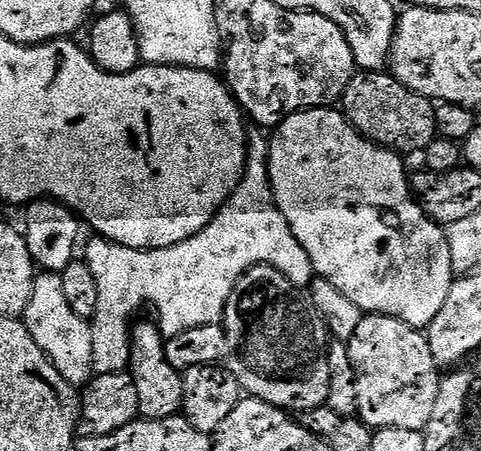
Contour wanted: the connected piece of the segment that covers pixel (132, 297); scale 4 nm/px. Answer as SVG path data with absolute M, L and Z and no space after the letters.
M253 131L248 137L248 161L244 164L244 176L240 180L240 185L233 190L232 197L216 211L215 218L196 236L186 238L186 242L178 242L174 246L147 250L127 248L103 238L92 238L85 248L83 245L83 263L90 266L90 274L94 274L94 282L98 286L98 310L90 321L94 338L92 370L96 376L123 373L129 367L131 346L128 342L120 344L120 328L129 327L128 319L144 303L152 304L153 310L156 311L154 320L159 325L161 334L169 338L198 326L220 324L224 319L226 302L234 286L250 269L259 264L274 266L295 288L304 290L311 285L316 271L310 262L310 254L302 250L302 242L294 238L282 210L278 210L268 169L270 140L267 135L264 137L260 132L263 131Z

